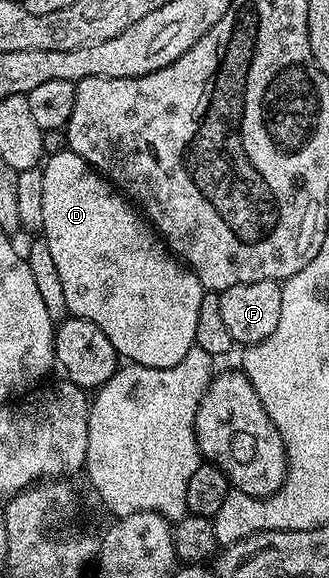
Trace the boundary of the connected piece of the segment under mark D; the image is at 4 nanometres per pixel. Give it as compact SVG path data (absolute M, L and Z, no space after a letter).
M71 149L60 151L60 155L49 155L45 158L41 170L44 175L44 223L41 232L44 234L48 251L52 251L52 259L56 262L56 272L64 286L64 303L67 310L75 317L96 323L96 327L100 327L100 331L108 335L108 343L116 347L119 358L144 367L176 367L176 363L180 363L180 359L184 359L184 355L188 355L188 351L195 348L196 319L200 316L200 303L204 292L200 279L167 249L165 241L151 228L147 218L98 170L80 159L80 155L76 155Z

